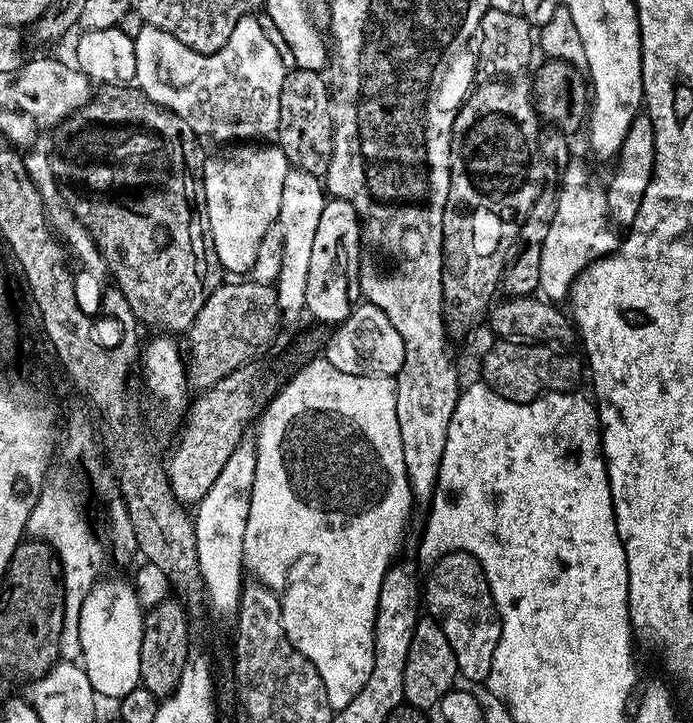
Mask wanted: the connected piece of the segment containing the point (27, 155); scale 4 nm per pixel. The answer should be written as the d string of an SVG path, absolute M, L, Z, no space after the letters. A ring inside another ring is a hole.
M41 134L36 137L35 142L23 153L24 165L30 174L31 181L35 183L39 194L42 195L44 208L47 211L48 219L52 224L52 229L60 237L69 253L80 262L82 271L77 271L75 275L75 293L77 295L78 306L82 312L88 315L97 315L102 302L104 292L104 280L107 279L107 268L104 257L101 255L93 241L92 235L82 226L82 222L73 214L72 208L68 204L67 195L62 189L59 179L55 173L54 157L56 154L55 139L48 134Z

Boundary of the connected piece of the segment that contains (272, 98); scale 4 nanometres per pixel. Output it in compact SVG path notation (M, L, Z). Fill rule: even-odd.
M254 14L241 18L230 40L210 55L199 53L180 42L176 35L145 23L133 37L135 83L139 91L190 122L190 130L201 141L213 140L220 144L216 146L224 146L229 142L275 137L282 82L288 66L279 45L268 36L258 18Z

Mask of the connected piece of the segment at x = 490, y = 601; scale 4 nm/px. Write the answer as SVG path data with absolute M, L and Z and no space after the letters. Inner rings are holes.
M447 552L433 564L428 581L422 584L423 607L442 626L454 650L457 673L463 679L487 681L496 648L502 643L502 625L483 563L471 552Z

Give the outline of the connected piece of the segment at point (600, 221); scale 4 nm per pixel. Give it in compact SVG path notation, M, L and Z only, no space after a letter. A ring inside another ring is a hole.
M572 182L566 185L561 191L559 190L559 192L557 193L557 197L558 197L558 200L557 200L556 213L554 213L554 219L550 224L550 228L542 244L542 254L540 256L539 284L540 284L541 291L546 294L552 294L548 292L554 291L557 288L557 286L560 286L560 285L564 286L564 288L569 287L571 285L572 279L575 279L575 276L578 273L580 273L581 269L587 268L588 265L593 260L600 260L604 256L612 255L612 253L615 252L617 248L619 248L620 242L621 242L621 237L619 235L616 236L617 229L614 227L612 221L608 219L608 193L607 191L605 191L603 187L601 187L601 185L599 188L599 186L596 184L588 185L584 182Z

